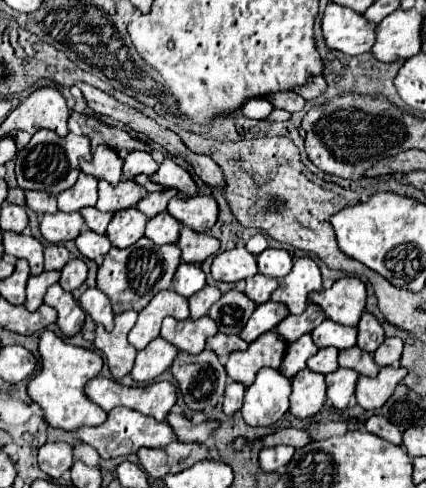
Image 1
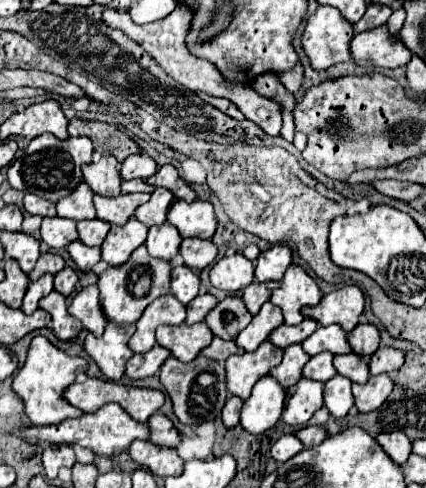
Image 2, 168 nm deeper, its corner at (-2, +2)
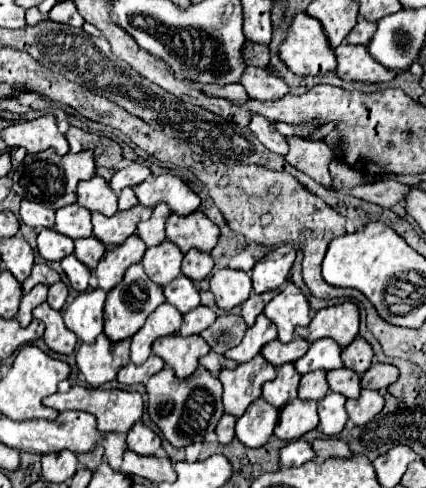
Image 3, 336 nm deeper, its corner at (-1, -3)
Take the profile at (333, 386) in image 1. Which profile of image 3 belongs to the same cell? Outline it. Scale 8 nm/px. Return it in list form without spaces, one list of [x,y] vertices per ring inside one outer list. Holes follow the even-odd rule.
[[[330,392],[326,394],[320,402],[318,402],[318,414],[320,414],[320,424],[318,428],[326,434],[326,436],[336,436],[346,420],[348,420],[348,414],[346,414],[346,408],[344,408],[344,402],[346,398],[336,394],[336,392]]]

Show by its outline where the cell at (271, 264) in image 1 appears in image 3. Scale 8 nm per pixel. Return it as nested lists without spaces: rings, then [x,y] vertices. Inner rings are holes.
[[[284,244],[276,250],[270,250],[262,260],[258,260],[256,266],[252,268],[254,292],[262,294],[266,290],[280,288],[288,278],[288,270],[290,270],[294,258],[296,258],[294,246]]]

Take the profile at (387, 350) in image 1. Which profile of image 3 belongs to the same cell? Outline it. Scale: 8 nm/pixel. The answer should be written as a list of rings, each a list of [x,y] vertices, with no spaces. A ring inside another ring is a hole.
[[[376,362],[362,374],[362,388],[370,390],[386,390],[390,384],[398,380],[398,368],[392,364]]]

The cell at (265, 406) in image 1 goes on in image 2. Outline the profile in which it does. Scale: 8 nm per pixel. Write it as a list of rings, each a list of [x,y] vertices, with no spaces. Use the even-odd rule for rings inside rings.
[[[269,375],[259,379],[251,397],[241,409],[241,427],[253,435],[261,435],[271,429],[283,413],[285,389]]]

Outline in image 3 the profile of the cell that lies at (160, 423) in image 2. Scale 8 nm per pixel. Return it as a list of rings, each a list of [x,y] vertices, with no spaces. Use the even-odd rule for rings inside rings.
[[[138,422],[132,432],[128,432],[128,448],[132,448],[136,454],[156,454],[160,448],[162,448],[162,440],[156,432],[152,432],[146,424]]]

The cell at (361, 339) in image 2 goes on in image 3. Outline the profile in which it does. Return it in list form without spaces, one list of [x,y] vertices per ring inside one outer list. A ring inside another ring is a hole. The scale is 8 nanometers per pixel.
[[[358,336],[348,348],[342,350],[344,366],[354,372],[360,372],[360,374],[364,374],[370,368],[372,358],[374,358],[374,350],[362,336]]]

